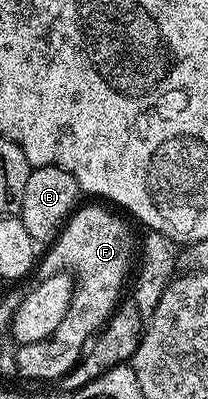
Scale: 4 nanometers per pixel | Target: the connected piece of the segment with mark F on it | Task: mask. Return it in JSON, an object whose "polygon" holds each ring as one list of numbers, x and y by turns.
{"polygon":[[95,201,87,202,75,208,73,214,63,224,63,230,54,243,46,248,49,262,75,267,75,271,73,270,74,278,77,280,75,296,71,299,65,317,61,317,61,325,57,325,57,329,53,329,53,333,45,337,45,341,25,343,19,347,22,352,19,364,26,372,24,380,59,381,63,375,69,373,82,358,89,340,103,330,108,319,119,307,121,303,119,294,123,291,123,282,126,281,130,271,132,274,131,250,135,247,135,251,137,247,136,241,134,243,131,240,132,224,110,206,100,205]]}

